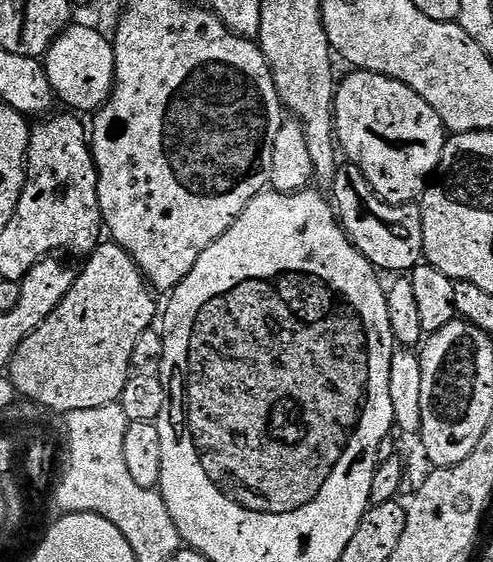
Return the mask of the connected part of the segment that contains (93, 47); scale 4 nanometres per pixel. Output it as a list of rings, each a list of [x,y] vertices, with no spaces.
[[[72,25],[51,42],[45,56],[49,85],[60,104],[68,103],[75,113],[94,113],[107,102],[115,86],[115,48],[112,40],[91,27]]]

